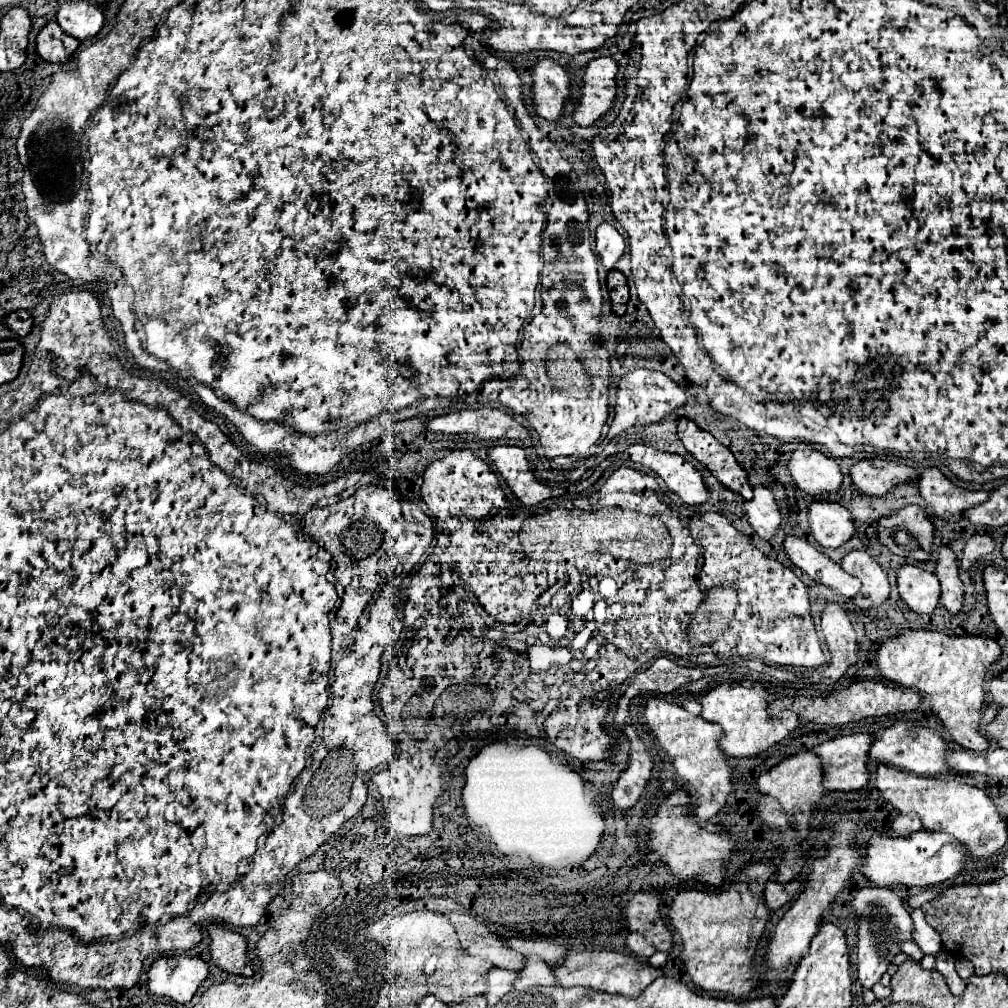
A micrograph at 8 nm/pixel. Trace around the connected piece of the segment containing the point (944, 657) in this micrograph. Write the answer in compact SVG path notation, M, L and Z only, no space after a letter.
M910 630L898 638L886 640L876 654L878 668L886 680L930 698L934 714L942 720L956 744L974 752L982 752L990 746L990 740L980 732L980 716L986 704L984 678L1002 656L1000 644L994 638Z

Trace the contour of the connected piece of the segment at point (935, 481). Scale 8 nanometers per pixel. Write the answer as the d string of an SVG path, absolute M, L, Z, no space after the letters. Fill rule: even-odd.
M926 468L916 482L928 508L942 520L960 520L966 510L988 500L986 490L962 490L952 484L938 468Z

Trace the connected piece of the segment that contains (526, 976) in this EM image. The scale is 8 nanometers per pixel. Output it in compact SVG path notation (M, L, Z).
M538 956L528 958L526 968L516 974L518 974L518 980L514 984L514 990L528 990L532 986L560 986L552 972L552 966Z

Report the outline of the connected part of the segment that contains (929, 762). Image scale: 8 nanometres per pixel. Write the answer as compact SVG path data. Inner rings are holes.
M896 724L892 728L886 730L878 730L874 734L876 742L872 744L870 750L870 760L882 762L882 764L890 764L896 766L900 770L910 770L922 776L934 776L934 774L944 774L948 772L948 764L946 764L946 752L952 750L952 746L942 738L940 732L924 728L924 726L914 726L914 724Z

